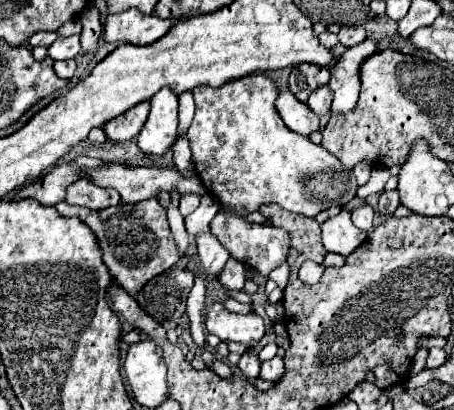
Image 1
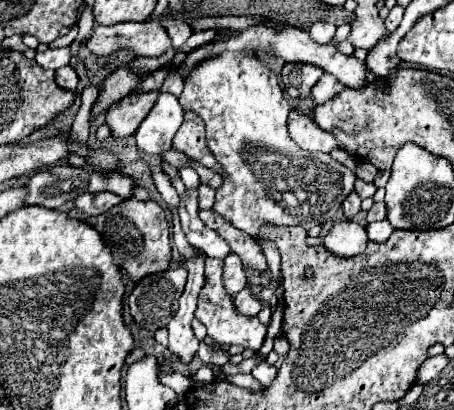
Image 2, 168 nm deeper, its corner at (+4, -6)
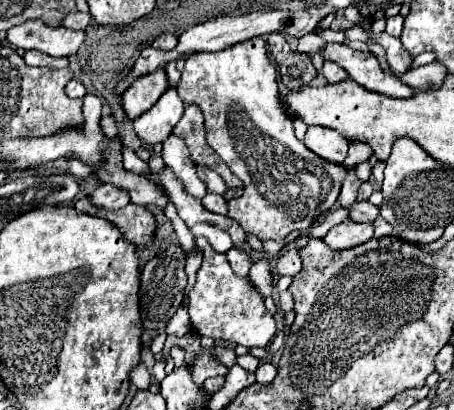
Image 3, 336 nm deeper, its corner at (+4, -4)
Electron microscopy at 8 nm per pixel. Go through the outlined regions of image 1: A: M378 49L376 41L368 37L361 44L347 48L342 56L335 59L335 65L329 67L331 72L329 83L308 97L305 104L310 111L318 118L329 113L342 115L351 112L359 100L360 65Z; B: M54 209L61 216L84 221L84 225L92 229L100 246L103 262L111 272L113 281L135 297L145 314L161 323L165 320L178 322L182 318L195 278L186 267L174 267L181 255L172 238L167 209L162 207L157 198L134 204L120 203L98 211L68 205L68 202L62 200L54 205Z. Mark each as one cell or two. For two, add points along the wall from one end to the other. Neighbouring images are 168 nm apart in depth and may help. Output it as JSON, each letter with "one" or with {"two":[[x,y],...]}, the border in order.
{"A":{"two":[[327,84],[331,94],[330,112]]},"B":{"two":[[173,267],[153,277],[134,296]]}}

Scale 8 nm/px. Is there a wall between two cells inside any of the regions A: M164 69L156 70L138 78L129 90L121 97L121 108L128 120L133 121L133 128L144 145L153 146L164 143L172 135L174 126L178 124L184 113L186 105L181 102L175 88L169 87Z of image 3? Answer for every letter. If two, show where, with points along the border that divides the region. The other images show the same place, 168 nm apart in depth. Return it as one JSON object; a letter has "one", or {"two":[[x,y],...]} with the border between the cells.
{"A":{"two":[[168,86],[151,106],[133,121]]}}

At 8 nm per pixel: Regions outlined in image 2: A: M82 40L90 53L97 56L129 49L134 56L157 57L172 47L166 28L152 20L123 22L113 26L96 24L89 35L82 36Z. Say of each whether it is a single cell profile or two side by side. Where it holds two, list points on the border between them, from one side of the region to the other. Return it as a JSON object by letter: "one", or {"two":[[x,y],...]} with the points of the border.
{"A":"one"}

